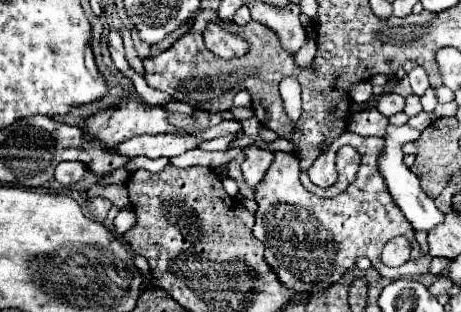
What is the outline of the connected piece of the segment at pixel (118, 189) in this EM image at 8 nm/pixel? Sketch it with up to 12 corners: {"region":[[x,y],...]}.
{"region":[[100,184],[88,190],[88,198],[108,198],[118,208],[128,206],[124,184]]}

